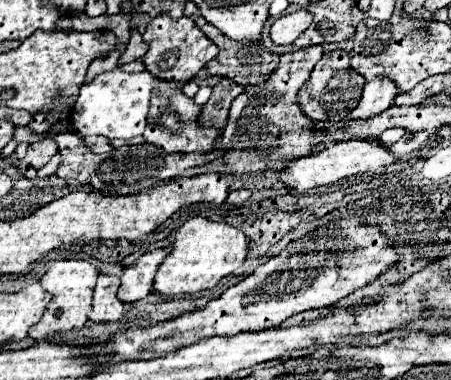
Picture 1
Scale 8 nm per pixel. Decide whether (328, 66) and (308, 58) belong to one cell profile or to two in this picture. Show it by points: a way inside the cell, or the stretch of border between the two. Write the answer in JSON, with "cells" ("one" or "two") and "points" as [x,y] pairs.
{"cells":"two","points":[[308,117],[300,106],[299,93],[300,90],[304,89],[306,82],[310,79],[312,70],[322,59],[324,52]]}

